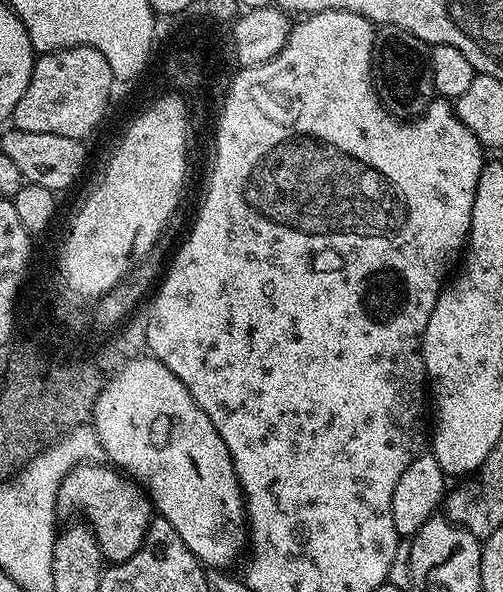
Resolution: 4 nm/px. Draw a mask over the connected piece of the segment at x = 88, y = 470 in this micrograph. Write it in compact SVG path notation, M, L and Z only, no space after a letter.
M85 462L67 473L59 485L57 510L69 515L78 511L93 529L93 536L101 546L102 556L110 564L127 561L143 545L149 523L155 517L155 508L140 483L134 483L128 475L118 473L112 466L102 463Z

